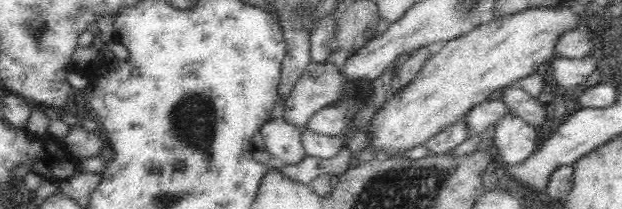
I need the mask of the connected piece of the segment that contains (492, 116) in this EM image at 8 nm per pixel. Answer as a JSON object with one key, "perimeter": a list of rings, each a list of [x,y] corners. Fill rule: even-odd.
{"perimeter":[[[485,99],[481,104],[473,106],[463,117],[469,137],[477,137],[483,134],[491,124],[497,122],[507,112],[507,105],[501,99]]]}

